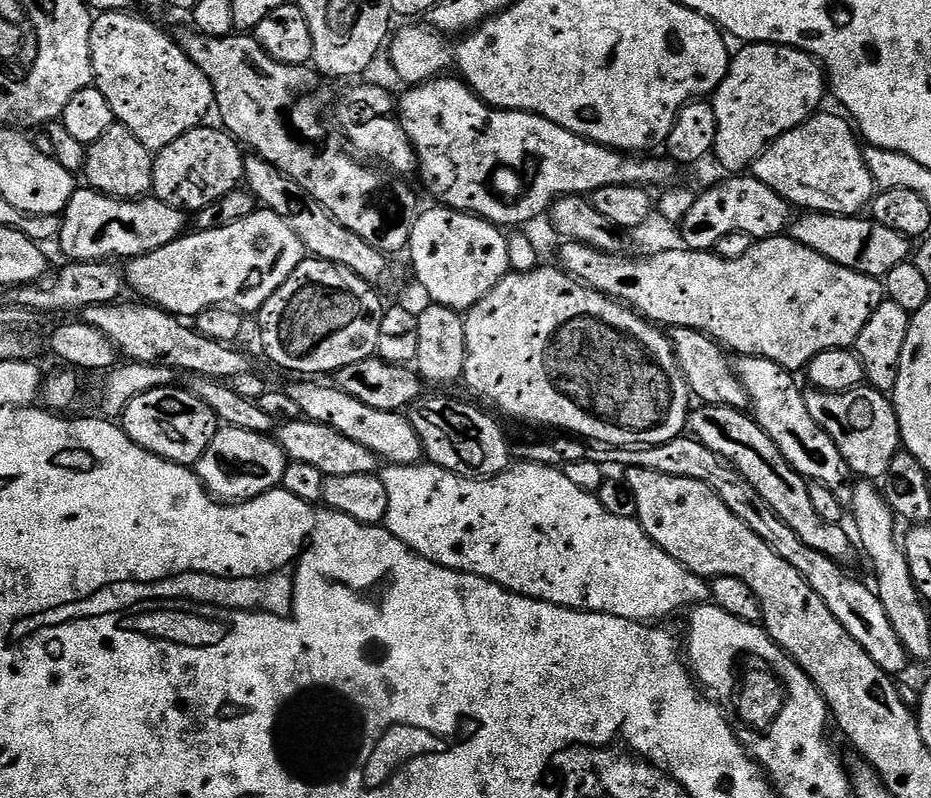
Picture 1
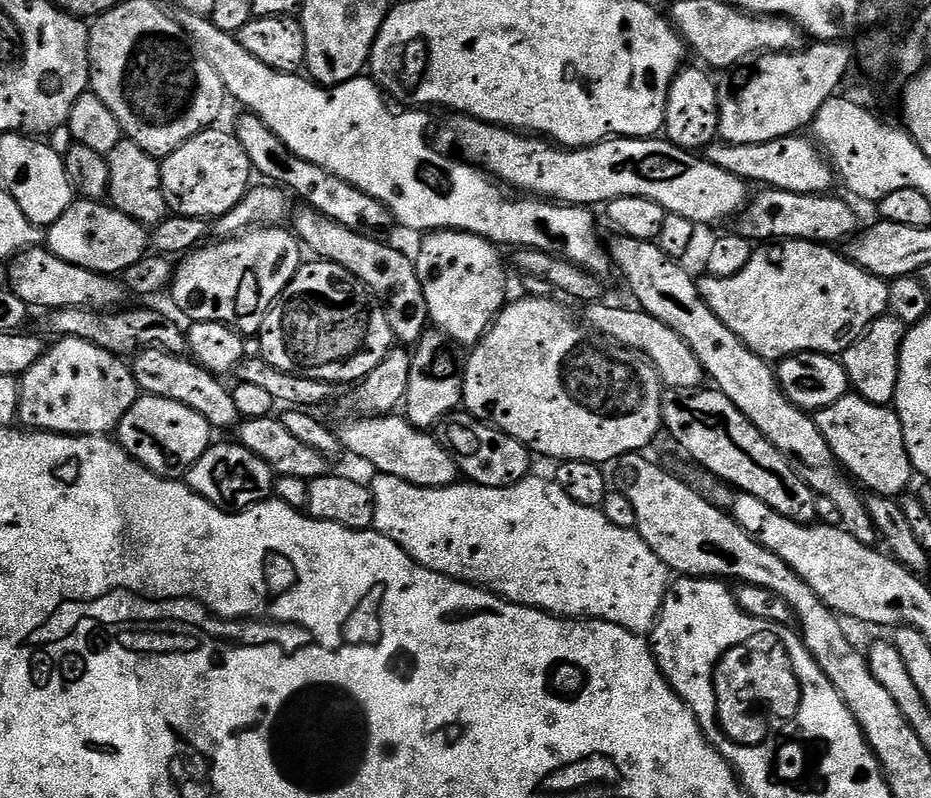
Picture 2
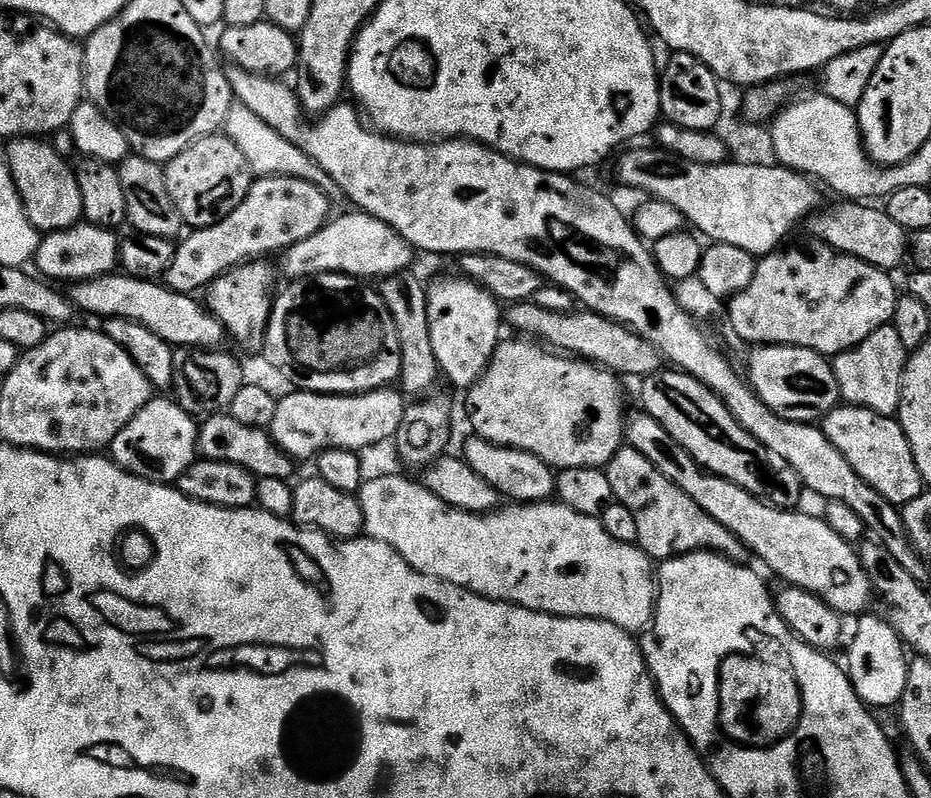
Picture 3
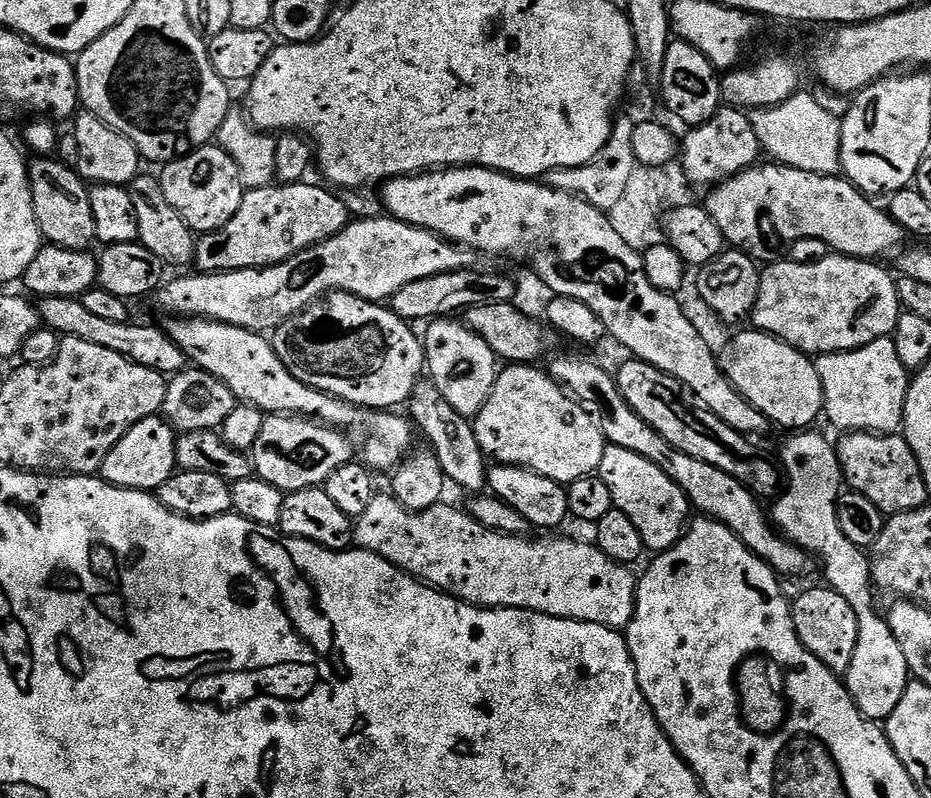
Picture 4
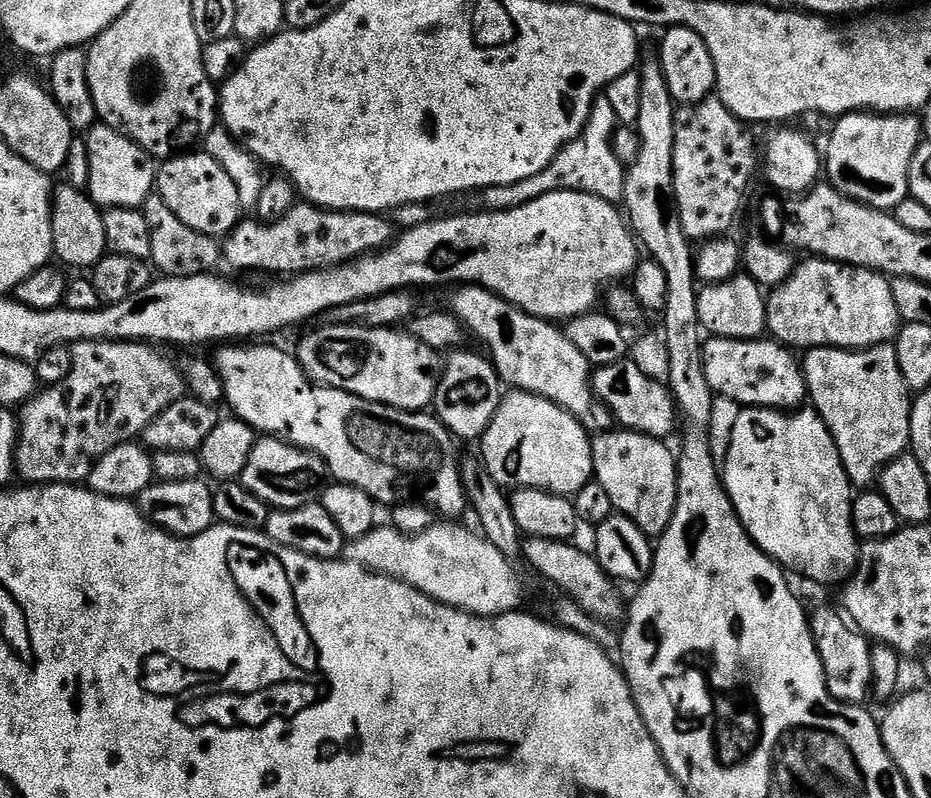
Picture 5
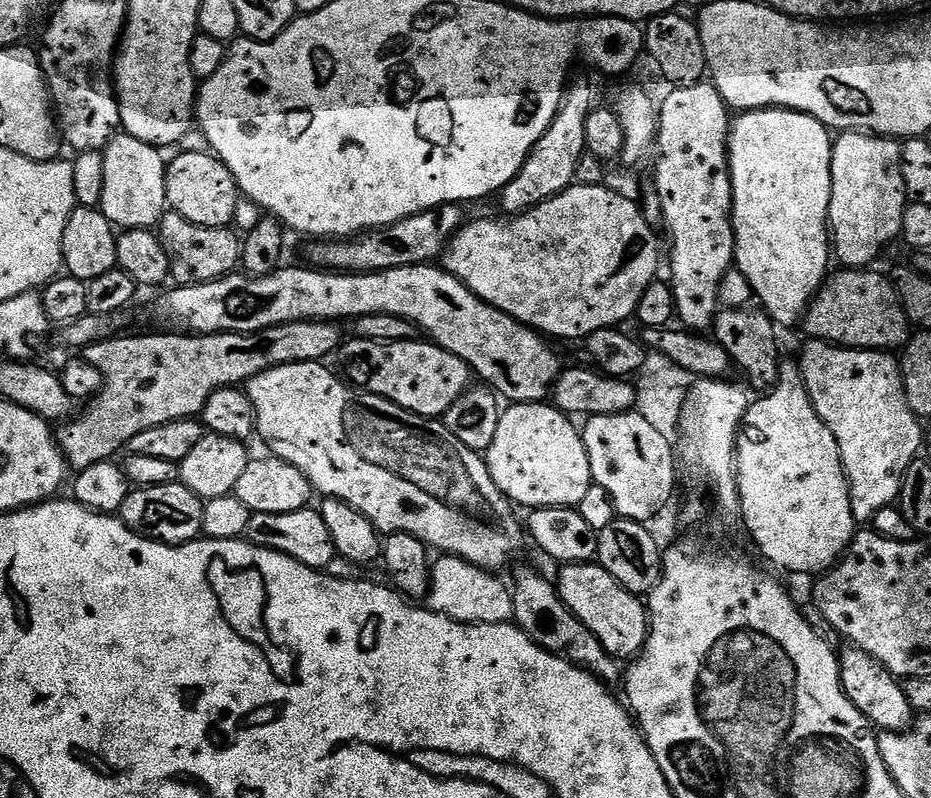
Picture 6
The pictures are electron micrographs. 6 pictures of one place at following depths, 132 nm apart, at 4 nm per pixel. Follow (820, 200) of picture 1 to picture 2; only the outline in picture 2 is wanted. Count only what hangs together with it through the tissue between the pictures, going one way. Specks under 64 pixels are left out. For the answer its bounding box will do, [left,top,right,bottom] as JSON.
[703,134,834,194]

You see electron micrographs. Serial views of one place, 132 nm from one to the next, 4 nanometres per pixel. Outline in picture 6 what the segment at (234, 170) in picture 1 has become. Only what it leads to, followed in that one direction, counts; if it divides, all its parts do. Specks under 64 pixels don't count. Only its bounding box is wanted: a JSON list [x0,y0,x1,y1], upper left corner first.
[166,151,242,228]

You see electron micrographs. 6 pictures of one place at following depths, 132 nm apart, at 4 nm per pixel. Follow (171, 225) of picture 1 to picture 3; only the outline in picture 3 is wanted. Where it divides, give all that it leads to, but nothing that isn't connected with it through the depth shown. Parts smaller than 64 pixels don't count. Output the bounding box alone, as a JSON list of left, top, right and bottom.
[35,222,120,282]

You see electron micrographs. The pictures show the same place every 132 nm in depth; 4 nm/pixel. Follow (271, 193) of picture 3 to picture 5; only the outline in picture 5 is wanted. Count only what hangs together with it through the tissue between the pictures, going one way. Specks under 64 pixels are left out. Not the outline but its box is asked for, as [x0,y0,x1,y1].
[222,202,394,274]

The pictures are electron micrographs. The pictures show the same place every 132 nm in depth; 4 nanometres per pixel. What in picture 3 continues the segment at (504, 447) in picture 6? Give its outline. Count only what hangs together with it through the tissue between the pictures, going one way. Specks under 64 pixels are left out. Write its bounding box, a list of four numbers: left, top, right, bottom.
[467,338,626,469]

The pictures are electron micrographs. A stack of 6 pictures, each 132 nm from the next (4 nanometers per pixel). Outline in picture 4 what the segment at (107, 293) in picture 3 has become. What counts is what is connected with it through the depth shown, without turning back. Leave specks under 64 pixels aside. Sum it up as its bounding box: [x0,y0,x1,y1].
[166,318,414,473]

